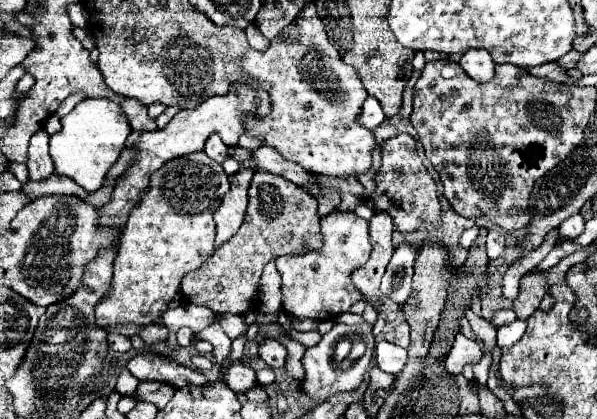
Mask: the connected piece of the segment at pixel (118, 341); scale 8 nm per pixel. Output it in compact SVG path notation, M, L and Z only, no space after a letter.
M109 333L107 342L111 349L118 352L126 352L131 349L131 339L118 333Z

